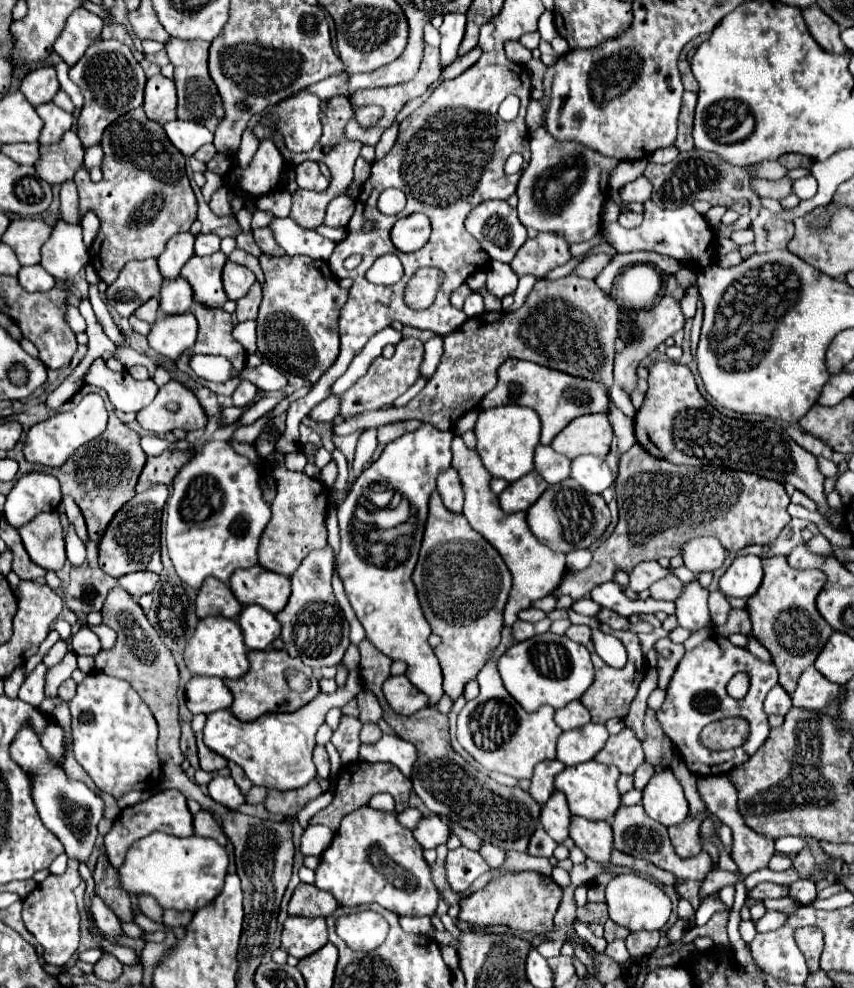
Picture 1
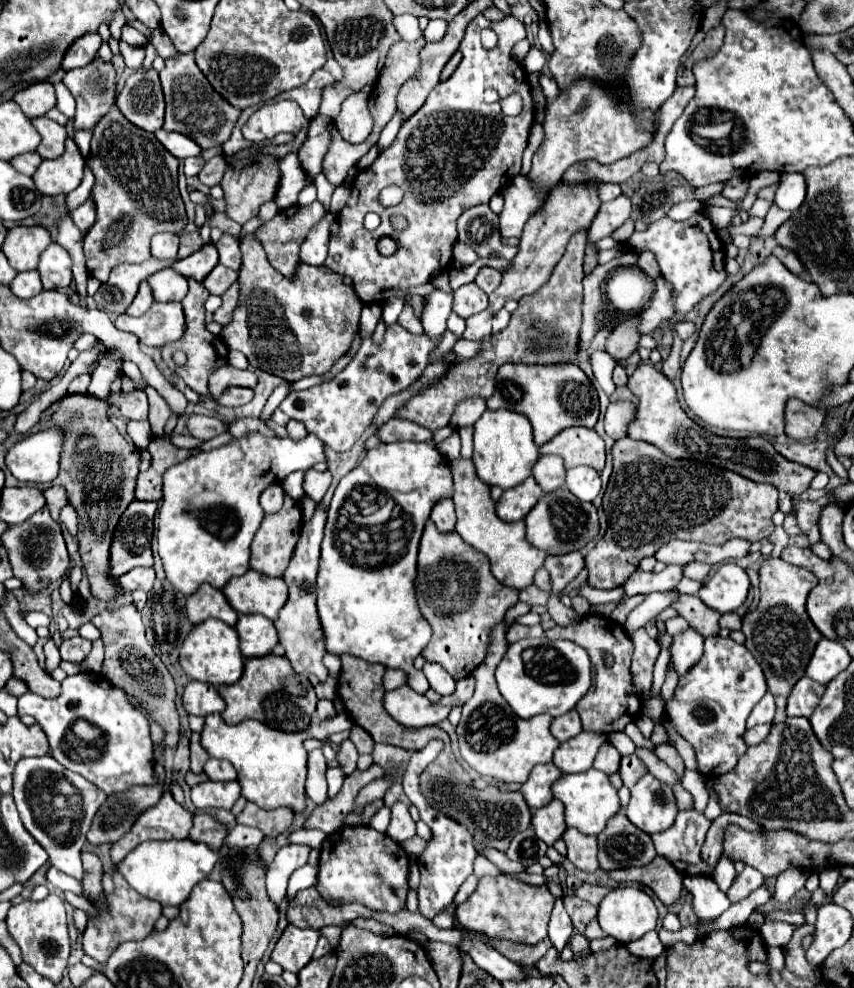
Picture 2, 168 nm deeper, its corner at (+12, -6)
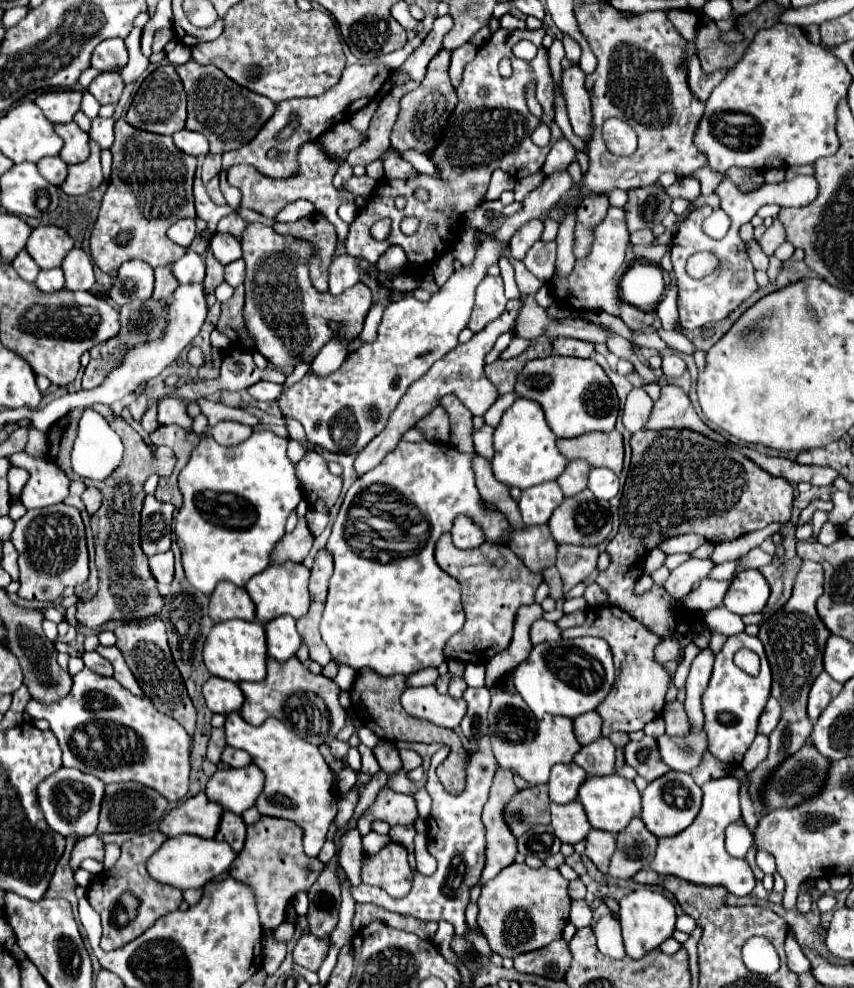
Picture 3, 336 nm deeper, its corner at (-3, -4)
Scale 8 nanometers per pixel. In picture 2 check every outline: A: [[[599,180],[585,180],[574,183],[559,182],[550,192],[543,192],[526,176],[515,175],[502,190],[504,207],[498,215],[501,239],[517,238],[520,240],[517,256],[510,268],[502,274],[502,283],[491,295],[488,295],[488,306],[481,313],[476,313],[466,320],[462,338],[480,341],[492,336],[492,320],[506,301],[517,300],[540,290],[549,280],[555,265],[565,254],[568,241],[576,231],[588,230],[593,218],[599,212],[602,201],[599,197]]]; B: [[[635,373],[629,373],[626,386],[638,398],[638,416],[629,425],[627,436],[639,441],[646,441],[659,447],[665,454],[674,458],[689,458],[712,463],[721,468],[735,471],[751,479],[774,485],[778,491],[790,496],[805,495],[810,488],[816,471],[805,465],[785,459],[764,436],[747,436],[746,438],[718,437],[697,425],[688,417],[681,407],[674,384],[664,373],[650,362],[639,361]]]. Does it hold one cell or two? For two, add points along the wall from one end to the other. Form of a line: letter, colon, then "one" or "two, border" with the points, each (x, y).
A: two, border (548, 192), (542, 203), (524, 223), (520, 238)
B: one

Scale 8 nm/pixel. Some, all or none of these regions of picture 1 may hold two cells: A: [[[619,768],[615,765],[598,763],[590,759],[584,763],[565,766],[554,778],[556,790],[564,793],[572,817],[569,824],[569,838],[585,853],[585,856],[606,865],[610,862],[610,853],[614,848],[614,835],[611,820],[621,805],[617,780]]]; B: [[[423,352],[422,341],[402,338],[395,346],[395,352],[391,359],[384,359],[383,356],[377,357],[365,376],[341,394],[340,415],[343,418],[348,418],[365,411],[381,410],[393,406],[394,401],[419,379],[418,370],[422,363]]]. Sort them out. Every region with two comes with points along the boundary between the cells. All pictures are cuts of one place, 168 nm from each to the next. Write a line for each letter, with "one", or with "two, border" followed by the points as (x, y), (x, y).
A: two, border (572, 816), (578, 815), (590, 820), (602, 819), (610, 822)
B: one

